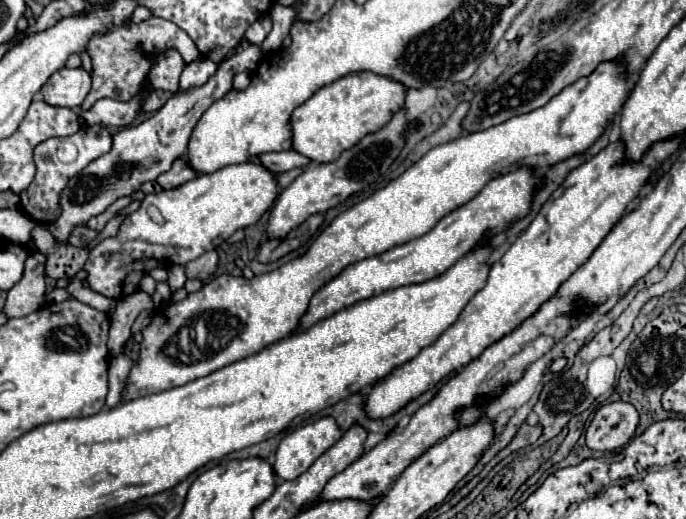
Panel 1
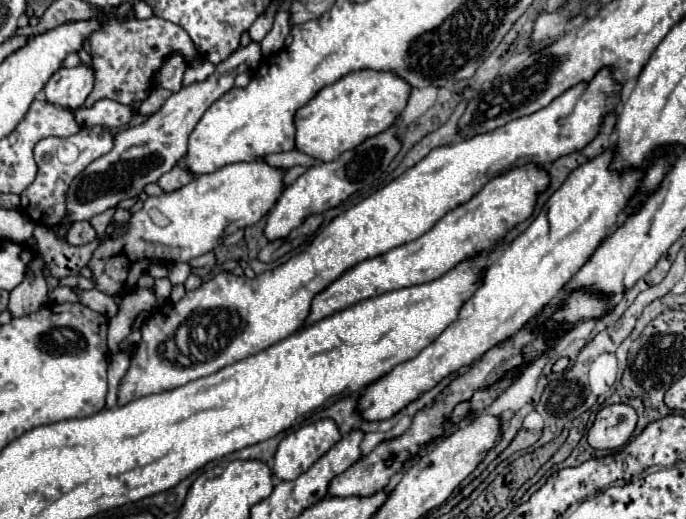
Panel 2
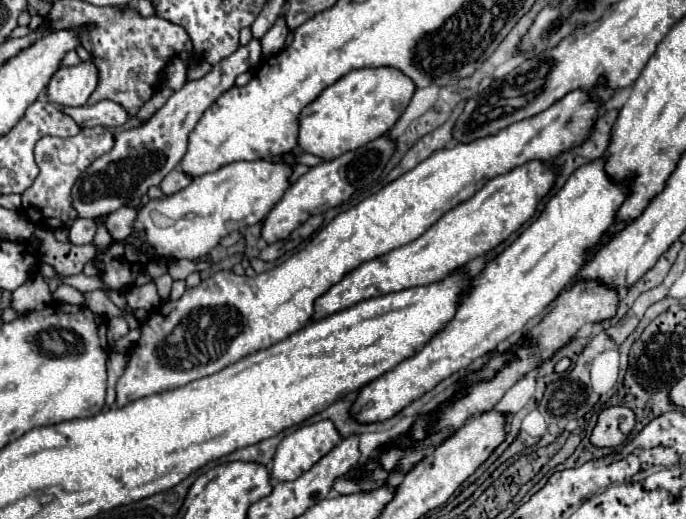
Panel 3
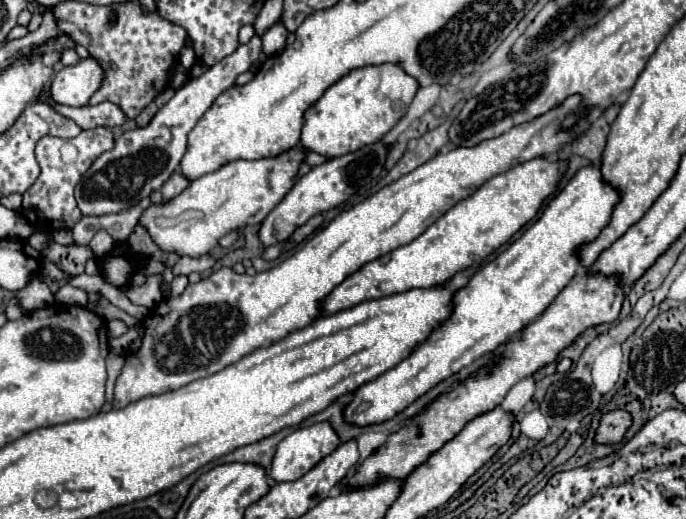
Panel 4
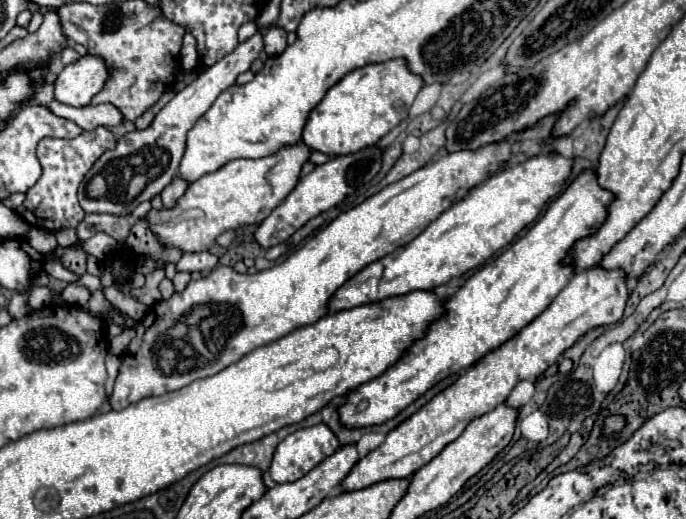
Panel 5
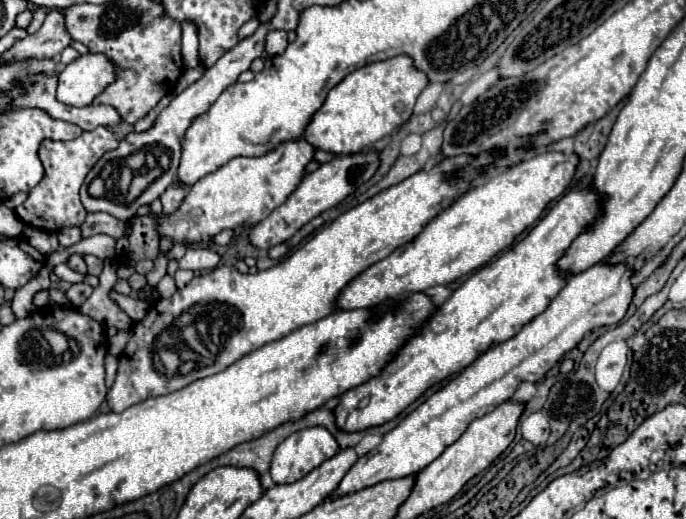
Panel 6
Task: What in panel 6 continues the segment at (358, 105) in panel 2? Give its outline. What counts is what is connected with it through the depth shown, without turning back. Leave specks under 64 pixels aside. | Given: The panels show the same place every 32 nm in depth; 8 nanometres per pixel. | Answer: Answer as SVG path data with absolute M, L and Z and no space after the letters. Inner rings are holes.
M404 54L358 68L330 90L322 108L312 116L304 138L314 148L326 152L356 154L364 146L382 140L398 126L408 122L418 96L428 84L428 76L424 76L424 72L412 64L412 58Z

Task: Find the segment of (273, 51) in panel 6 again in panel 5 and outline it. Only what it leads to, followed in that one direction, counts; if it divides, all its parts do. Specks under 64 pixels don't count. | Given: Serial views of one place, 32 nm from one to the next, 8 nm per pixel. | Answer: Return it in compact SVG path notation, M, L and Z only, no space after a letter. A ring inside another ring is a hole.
M270 26L264 34L264 52L268 56L276 56L280 52L284 52L286 48L286 30L282 28L276 28L276 26Z

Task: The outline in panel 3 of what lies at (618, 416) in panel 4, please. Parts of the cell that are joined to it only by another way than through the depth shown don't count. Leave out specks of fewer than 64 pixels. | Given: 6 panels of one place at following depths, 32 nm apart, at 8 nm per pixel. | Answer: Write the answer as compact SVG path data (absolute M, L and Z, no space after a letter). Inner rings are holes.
M614 406L598 416L598 424L592 430L590 442L594 446L618 446L626 440L634 426L634 412L624 406Z

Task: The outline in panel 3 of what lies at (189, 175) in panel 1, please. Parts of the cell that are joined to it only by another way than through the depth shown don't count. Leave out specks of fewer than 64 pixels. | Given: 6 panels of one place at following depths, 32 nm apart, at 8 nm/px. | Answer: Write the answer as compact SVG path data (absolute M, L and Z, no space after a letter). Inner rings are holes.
M172 170L172 172L162 180L160 188L162 188L164 196L172 196L172 194L180 192L182 188L186 188L186 186L190 184L190 180L192 180L192 178L186 176L182 170Z

